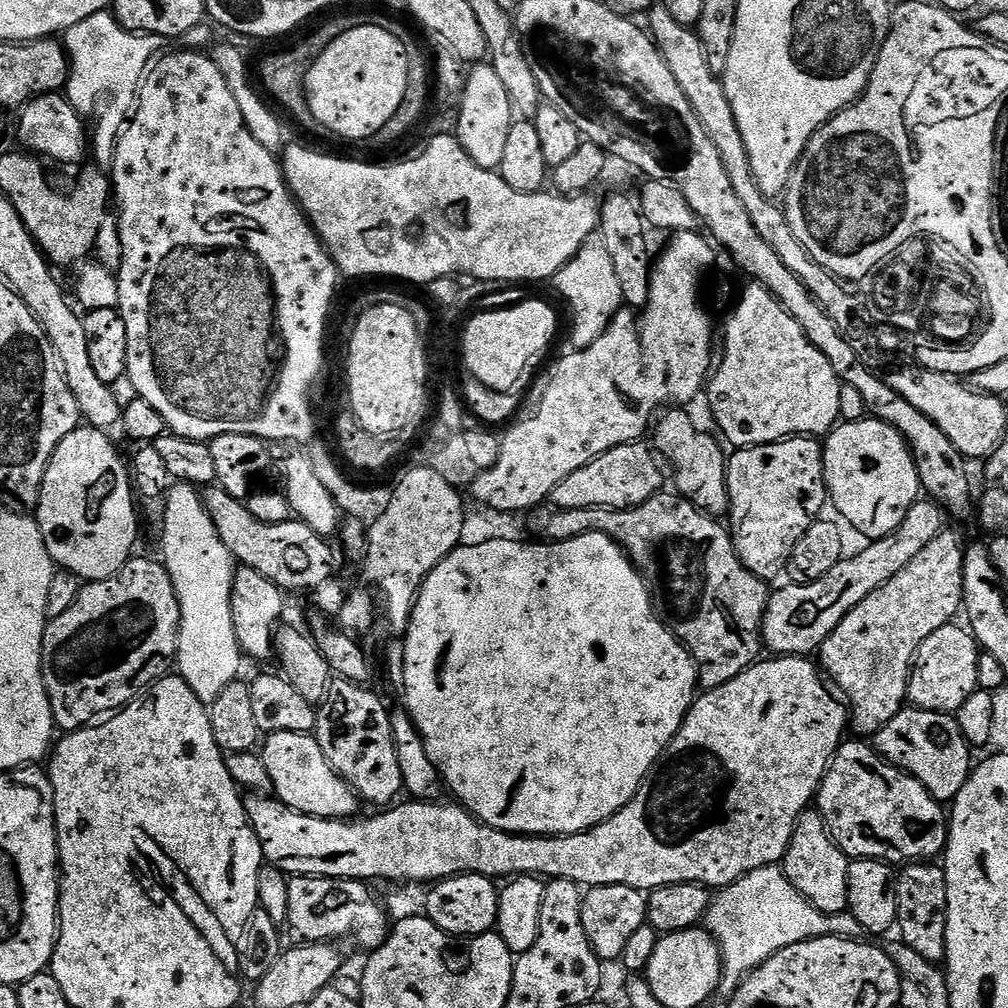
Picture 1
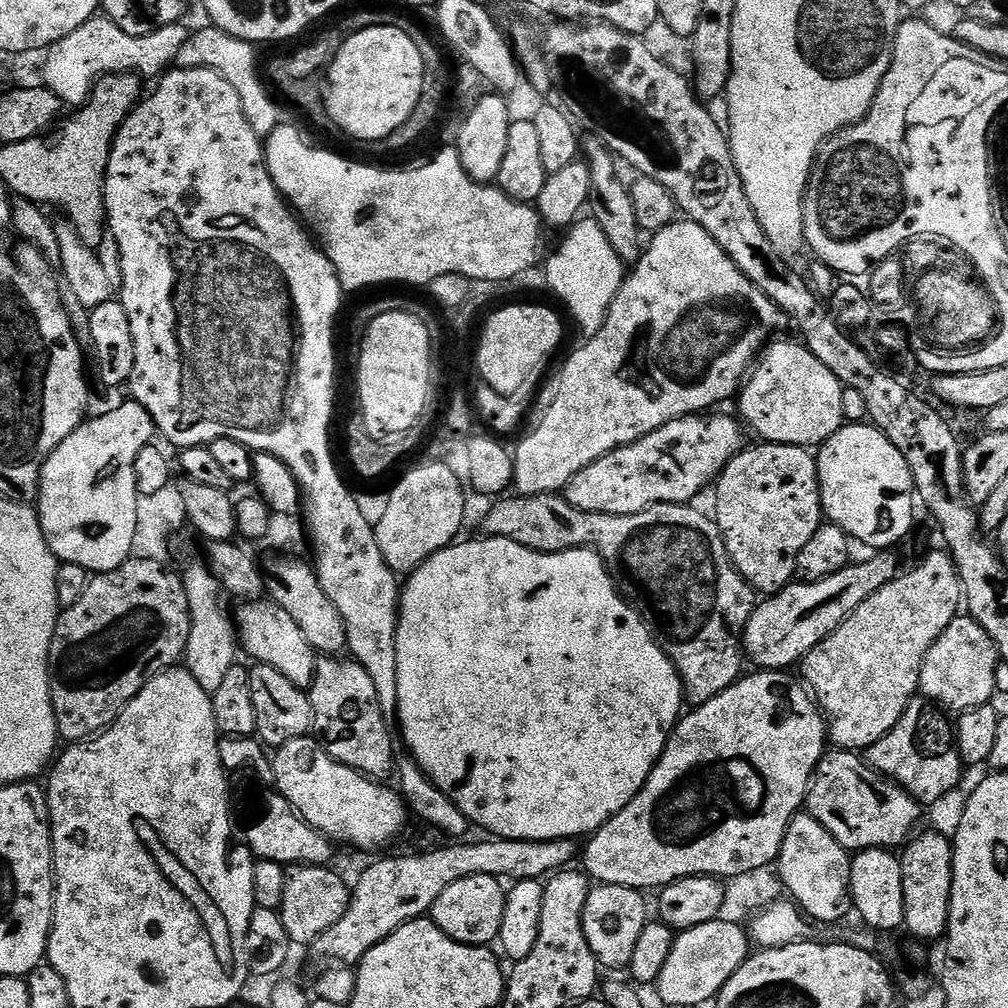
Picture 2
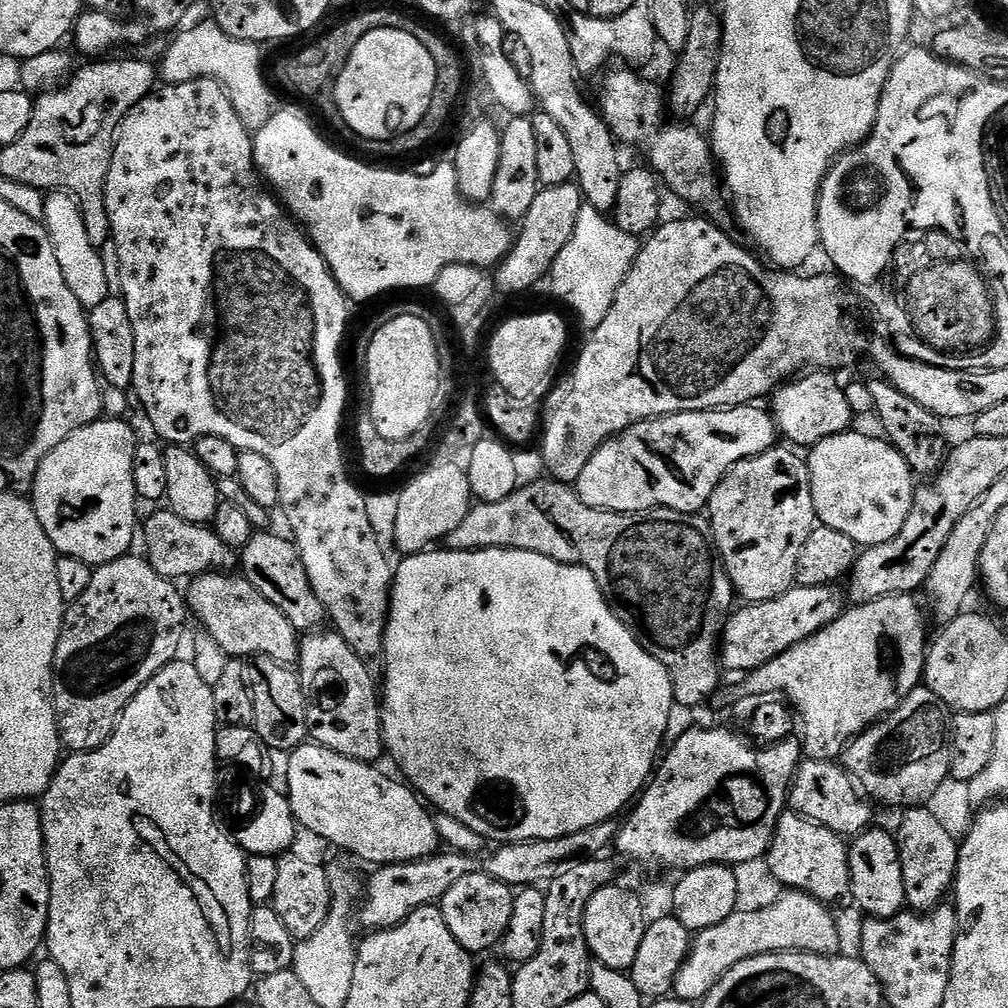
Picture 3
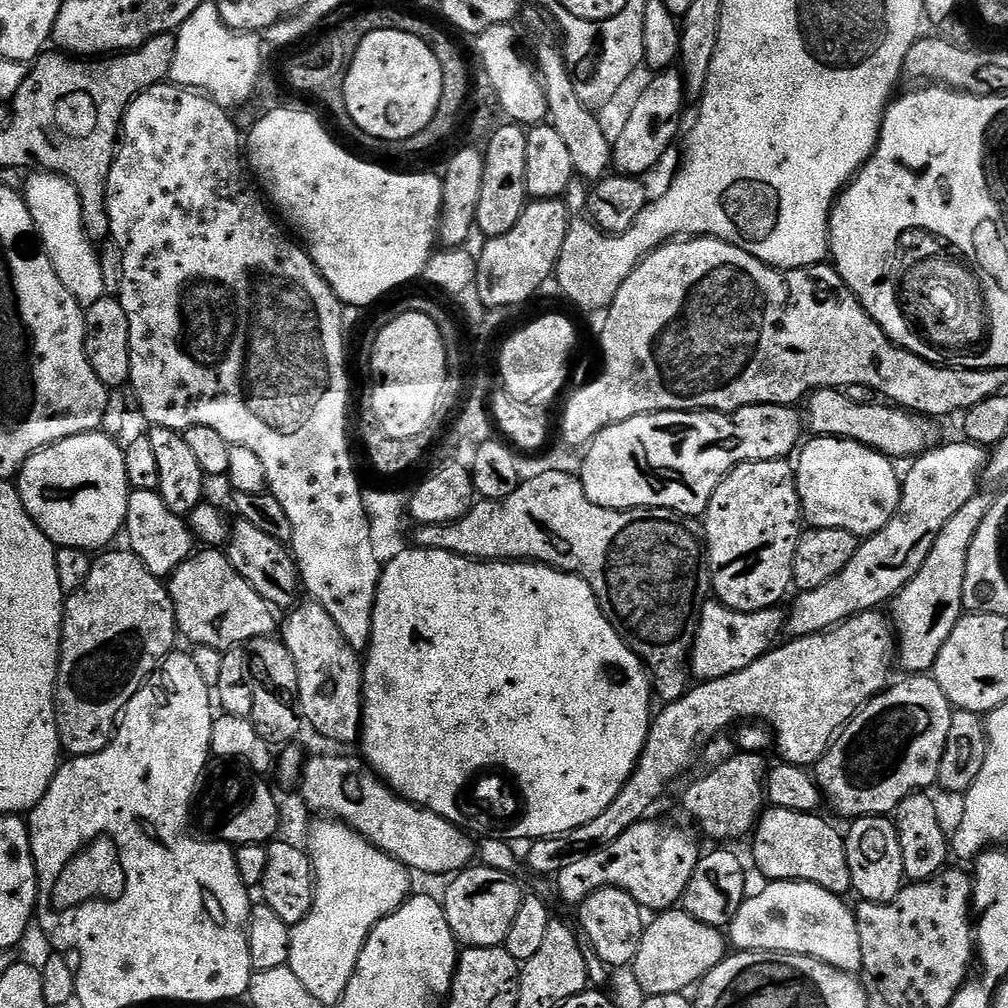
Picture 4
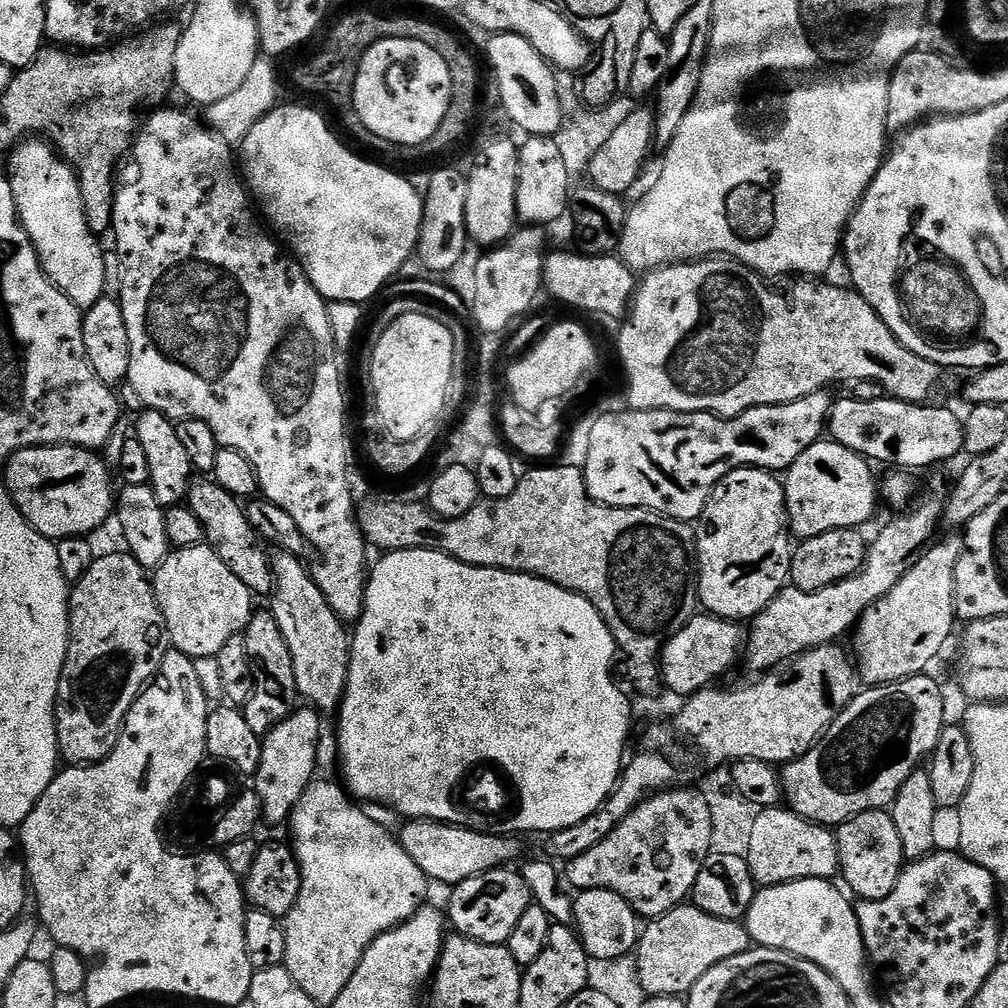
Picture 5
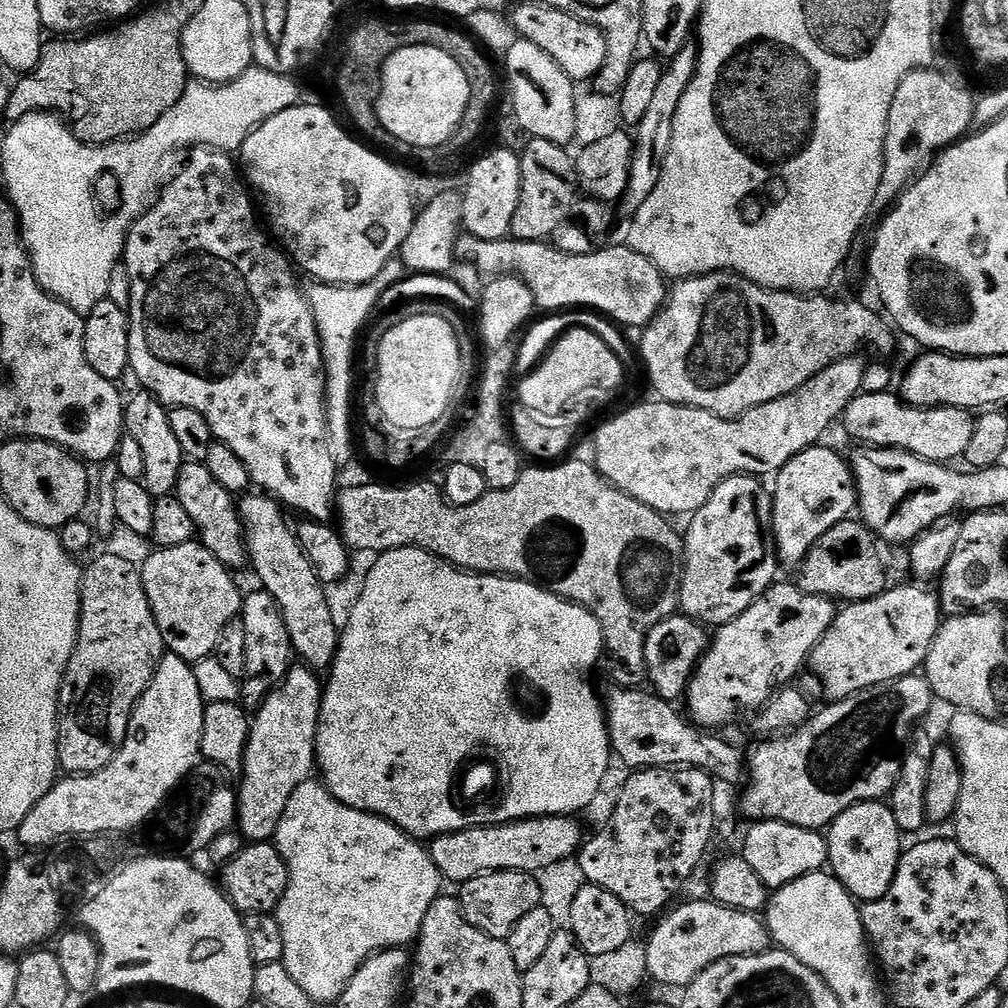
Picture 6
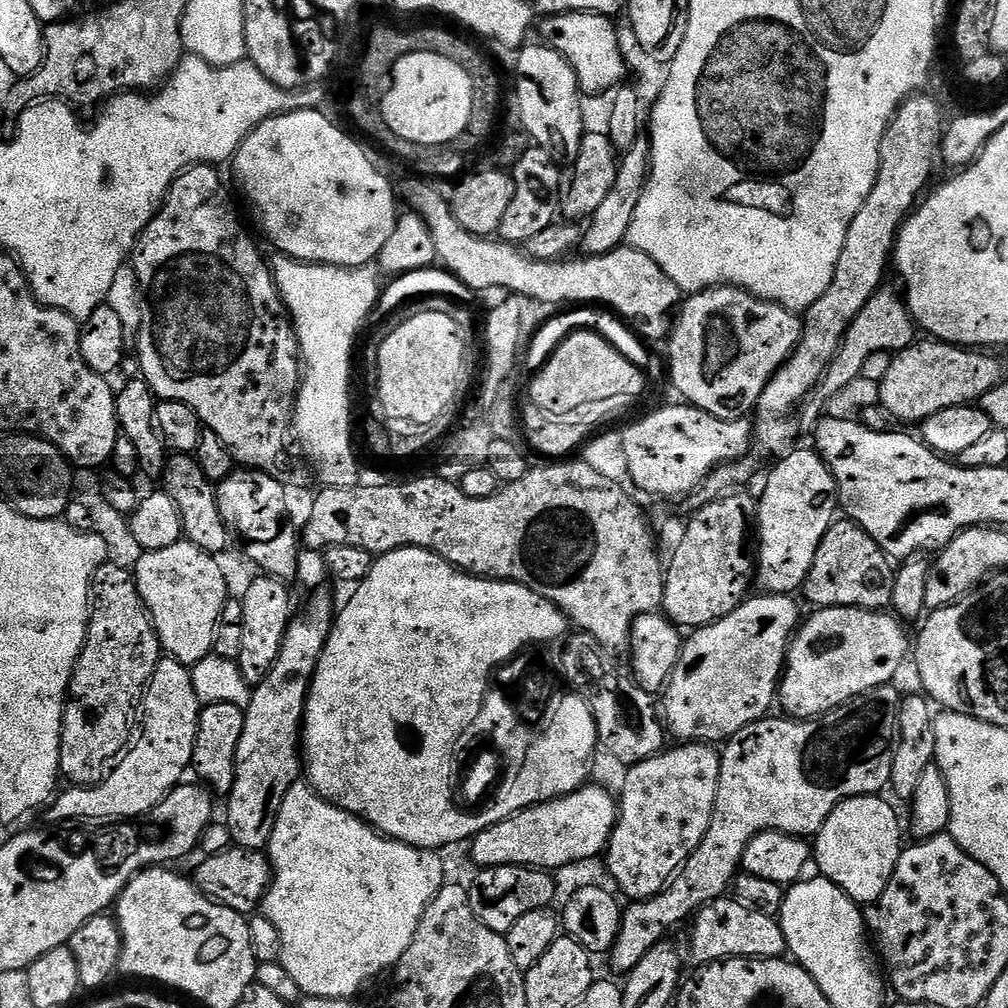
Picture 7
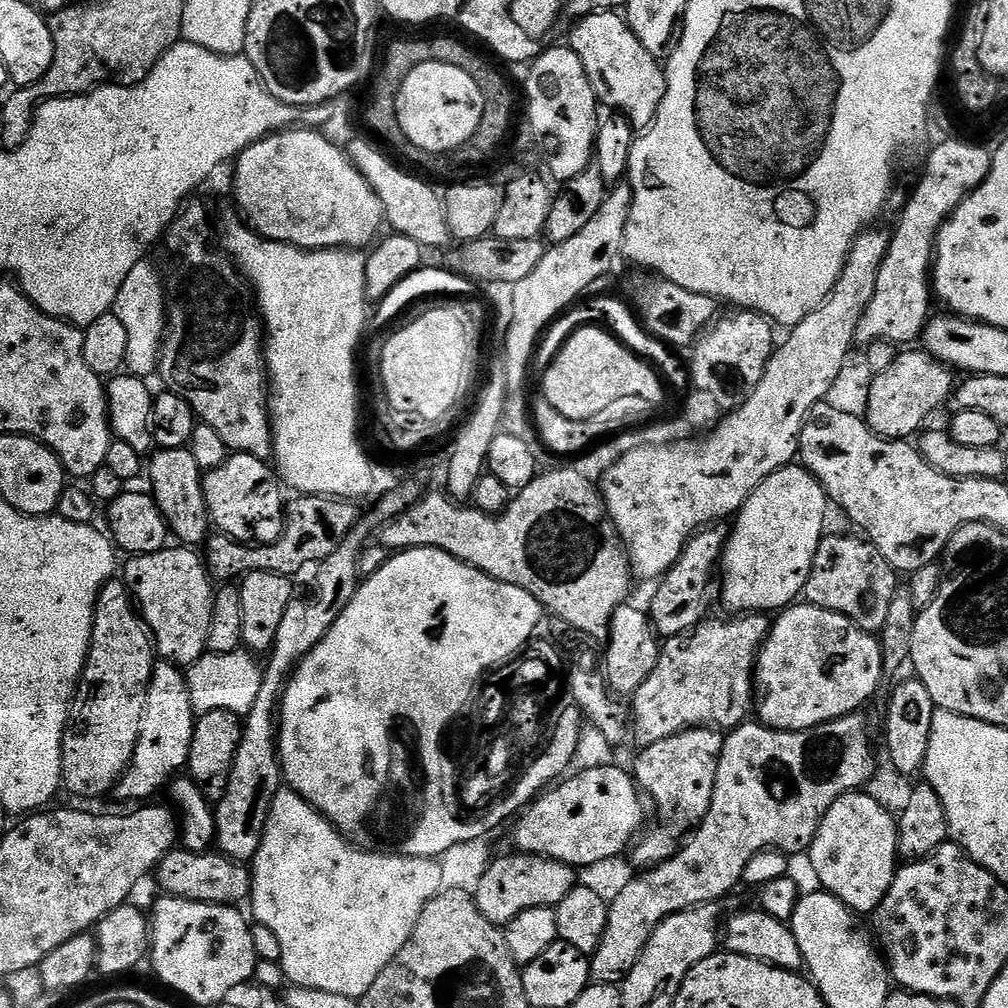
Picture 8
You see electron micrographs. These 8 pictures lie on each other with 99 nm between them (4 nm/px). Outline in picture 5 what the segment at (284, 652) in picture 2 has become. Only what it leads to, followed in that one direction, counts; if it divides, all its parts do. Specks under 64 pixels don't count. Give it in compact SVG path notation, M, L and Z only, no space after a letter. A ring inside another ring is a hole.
M207 543L169 551L168 557L154 569L151 582L156 601L162 610L162 618L166 622L171 647L191 656L195 661L207 656L217 656L222 646L226 646L230 638L241 635L252 620L254 594L246 586L246 582L240 581L235 574L230 574L230 566L226 566L226 562L222 562L222 558L218 558L218 554L214 554Z

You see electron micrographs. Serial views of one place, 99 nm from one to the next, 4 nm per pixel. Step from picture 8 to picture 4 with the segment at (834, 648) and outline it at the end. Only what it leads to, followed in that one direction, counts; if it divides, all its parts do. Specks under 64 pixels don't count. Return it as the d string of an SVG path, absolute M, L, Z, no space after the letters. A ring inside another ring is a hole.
M977 491L976 496L970 498L970 502L966 502L966 506L962 506L962 510L958 510L958 514L950 518L950 522L946 522L946 526L942 526L942 534L934 538L934 546L926 562L922 562L922 570L918 570L916 577L891 601L890 623L894 629L895 643L898 645L898 664L899 667L901 664L905 668L903 670L905 673L924 674L931 669L932 663L938 658L938 650L946 646L946 638L950 638L950 630L954 630L954 626L965 611L962 586L966 582L966 562L970 554L970 546L974 542L974 534L978 526L982 526L982 518L986 518L994 499L993 493L984 491Z

